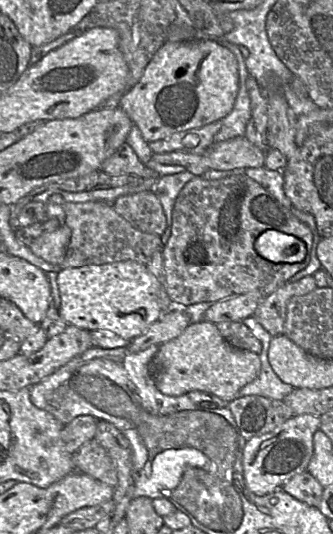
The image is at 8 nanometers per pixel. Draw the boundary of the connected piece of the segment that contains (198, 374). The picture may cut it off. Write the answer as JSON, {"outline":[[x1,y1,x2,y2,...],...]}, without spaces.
{"outline":[[207,321,190,323,178,337,161,344,150,362,150,374,162,394,181,396,196,390,213,394,227,402,235,399,243,386,255,380,260,370,259,354,231,346,222,337,216,324]]}

